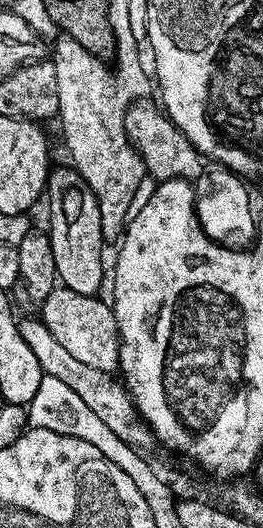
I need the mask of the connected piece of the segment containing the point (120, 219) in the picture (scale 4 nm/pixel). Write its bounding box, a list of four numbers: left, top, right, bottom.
[52,32,153,245]

